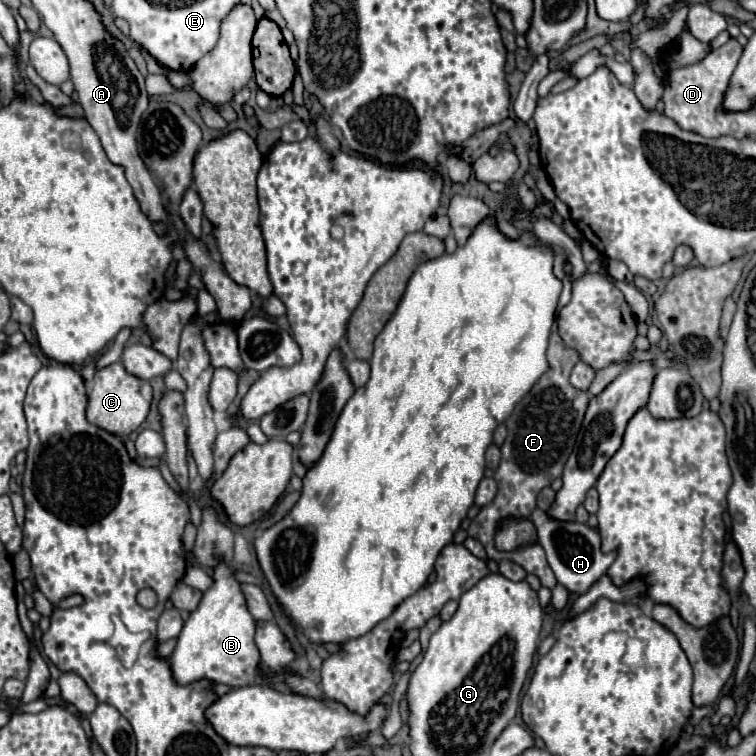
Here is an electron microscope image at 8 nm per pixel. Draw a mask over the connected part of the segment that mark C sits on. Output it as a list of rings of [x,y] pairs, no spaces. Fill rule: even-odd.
[[[115,362],[111,366],[101,368],[93,378],[93,386],[89,392],[89,404],[87,404],[87,420],[111,434],[129,436],[147,418],[151,400],[153,400],[153,390],[149,382],[133,374],[127,374],[123,364]]]

